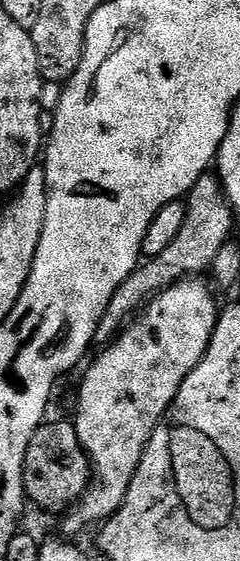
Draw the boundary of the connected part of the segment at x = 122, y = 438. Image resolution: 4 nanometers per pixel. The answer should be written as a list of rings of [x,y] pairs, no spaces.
[[[200,278],[179,280],[165,292],[152,297],[120,335],[101,351],[105,352],[88,369],[83,369],[84,381],[80,384],[80,397],[76,400],[74,423],[76,436],[88,456],[90,483],[82,499],[63,517],[66,531],[80,532],[91,524],[107,522],[122,506],[126,490],[130,490],[130,482],[142,462],[142,454],[154,430],[167,416],[168,408],[174,402],[182,382],[186,382],[194,366],[202,362],[218,319],[217,297],[213,289],[202,281]]]

